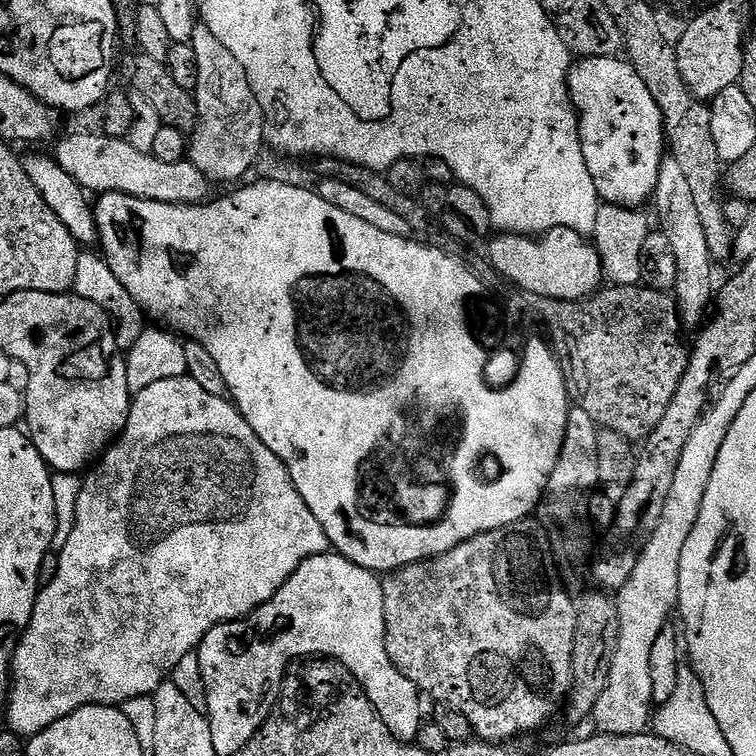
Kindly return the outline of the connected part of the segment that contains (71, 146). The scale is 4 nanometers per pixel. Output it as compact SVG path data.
M80 132L77 136L59 140L55 141L54 159L89 194L121 192L134 198L167 204L202 204L209 199L210 181L201 174L198 166L192 164L191 159L158 162L158 158L154 158L151 152L134 150L126 138L119 136L91 136L88 132Z

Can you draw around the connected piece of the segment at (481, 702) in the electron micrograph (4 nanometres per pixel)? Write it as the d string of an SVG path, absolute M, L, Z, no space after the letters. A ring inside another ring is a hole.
M521 522L498 530L483 532L454 546L454 550L450 550L446 554L422 562L414 562L396 572L387 573L383 577L382 583L384 585L386 650L390 654L390 662L394 662L398 671L406 678L410 678L410 682L414 682L414 686L419 688L425 697L433 696L438 703L449 704L456 711L453 713L463 717L479 739L512 742L520 738L516 736L538 731L559 708L561 711L569 692L572 691L576 605L573 597L571 595L568 597L564 593L564 584L560 581L559 574L556 573L556 567L558 567L558 561L552 551L549 533L539 523Z

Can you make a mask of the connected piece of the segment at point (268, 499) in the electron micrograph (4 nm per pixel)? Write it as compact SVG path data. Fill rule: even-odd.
M187 375L154 382L154 386L146 386L146 390L135 393L130 400L124 431L116 437L88 474L88 477L83 477L80 486L76 521L70 530L70 538L66 538L66 546L58 550L60 561L54 582L43 585L36 593L36 605L28 629L20 635L16 653L12 656L7 727L21 738L36 736L42 730L54 726L58 718L66 718L66 714L74 714L74 710L82 706L122 706L130 698L152 696L156 687L171 677L174 666L178 666L186 654L199 649L200 643L212 628L226 624L229 620L241 620L256 608L261 608L266 601L274 598L274 594L278 594L290 574L294 574L294 570L298 570L306 558L320 556L330 548L326 530L322 530L322 522L310 514L310 506L302 502L302 494L298 494L288 479L288 465L282 463L261 442L254 430L250 430L231 399L206 394L206 390L202 390L202 386L198 386L198 382Z

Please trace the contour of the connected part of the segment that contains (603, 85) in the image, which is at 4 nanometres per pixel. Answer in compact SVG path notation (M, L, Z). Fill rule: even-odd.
M586 56L577 59L568 72L568 92L572 95L572 105L576 108L576 115L580 118L580 141L582 142L582 154L586 158L586 166L590 170L590 178L594 178L594 186L598 190L601 201L605 204L617 204L623 208L635 209L644 199L651 197L658 186L658 170L660 163L666 158L666 137L664 135L664 119L658 110L658 102L650 98L650 90L646 90L646 82L638 78L636 71L632 69L627 59L614 56Z

